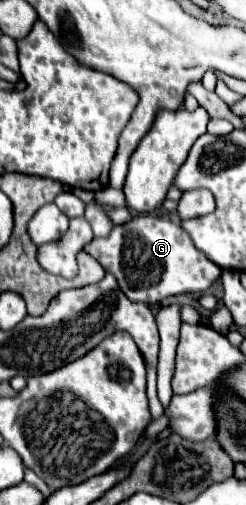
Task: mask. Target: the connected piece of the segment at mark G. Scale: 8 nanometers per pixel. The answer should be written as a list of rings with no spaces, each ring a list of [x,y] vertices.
[[[139,215],[129,219],[123,225],[113,225],[113,231],[109,233],[109,237],[93,237],[85,247],[85,253],[89,253],[91,257],[95,257],[101,267],[111,273],[117,283],[119,289],[131,299],[131,301],[141,301],[141,303],[159,303],[165,297],[171,295],[179,295],[179,293],[195,293],[195,291],[205,291],[209,289],[219,277],[221,277],[221,267],[217,267],[215,263],[211,263],[191,241],[191,237],[175,223],[163,219],[163,217],[155,217],[155,215]]]

